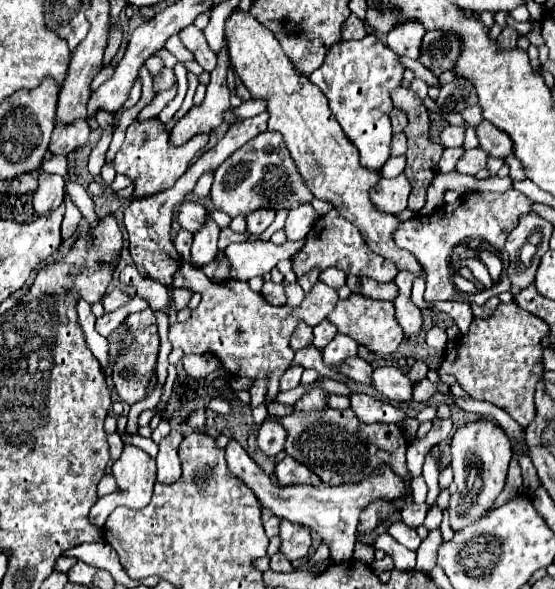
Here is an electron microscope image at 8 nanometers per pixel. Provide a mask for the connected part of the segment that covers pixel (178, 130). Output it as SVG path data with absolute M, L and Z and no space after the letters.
M222 48L218 54L218 66L210 74L210 84L206 98L200 106L192 106L186 116L182 116L172 128L174 144L184 144L188 138L200 132L212 132L224 122L224 112L230 110L230 88L226 84L228 54Z

